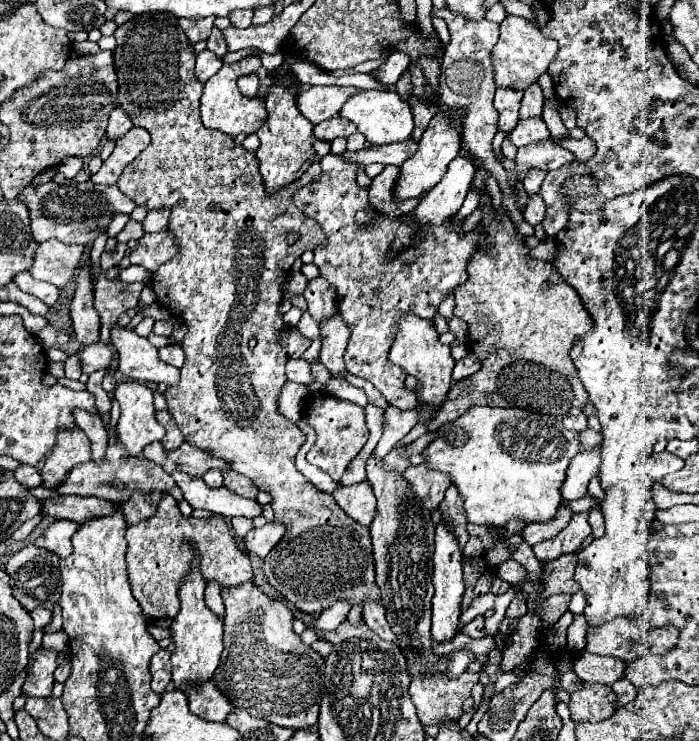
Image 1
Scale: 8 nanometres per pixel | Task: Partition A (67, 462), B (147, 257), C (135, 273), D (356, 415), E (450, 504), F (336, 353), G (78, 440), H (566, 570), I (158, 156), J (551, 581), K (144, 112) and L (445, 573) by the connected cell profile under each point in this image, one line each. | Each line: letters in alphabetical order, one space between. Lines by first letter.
A G
B
C
D
E
F
H J
I K
L

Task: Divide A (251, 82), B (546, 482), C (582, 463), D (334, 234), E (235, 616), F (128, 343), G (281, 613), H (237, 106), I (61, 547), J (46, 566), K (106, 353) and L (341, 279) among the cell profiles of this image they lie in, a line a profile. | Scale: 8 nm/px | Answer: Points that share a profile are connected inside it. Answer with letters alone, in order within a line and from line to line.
A
B
C
D L
E G
F
H
I
J
K

